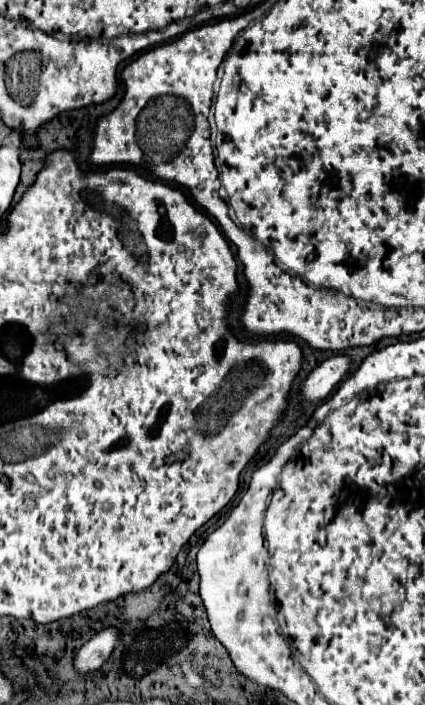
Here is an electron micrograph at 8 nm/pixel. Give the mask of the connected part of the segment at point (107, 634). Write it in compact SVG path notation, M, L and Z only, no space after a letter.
M110 627L102 633L98 633L96 637L92 637L88 643L82 645L82 649L76 653L74 657L74 669L80 675L86 675L90 671L96 671L102 667L102 663L108 659L108 655L112 653L114 645L118 643L120 631Z

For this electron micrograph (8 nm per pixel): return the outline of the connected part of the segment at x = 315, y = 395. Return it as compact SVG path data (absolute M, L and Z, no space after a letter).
M334 355L326 359L308 375L308 379L300 387L300 393L308 401L326 399L332 393L332 389L346 377L346 373L350 371L350 365L352 365L352 359L348 355Z

